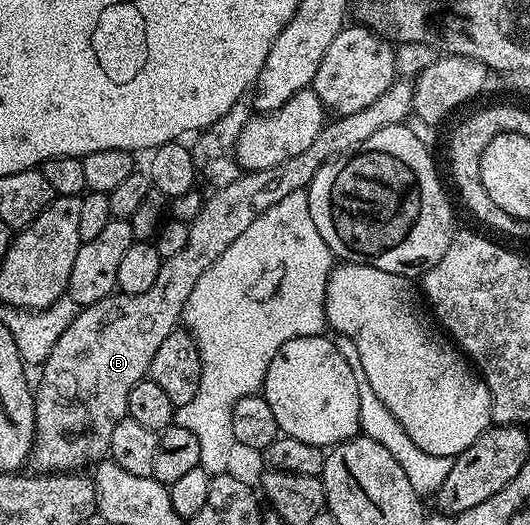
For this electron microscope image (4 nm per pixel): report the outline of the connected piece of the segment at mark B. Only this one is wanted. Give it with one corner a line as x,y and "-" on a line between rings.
394,81
389,86
387,93
367,109
359,109
350,115
342,115
328,122
324,129
315,137
299,157
287,157
287,161
279,161
279,165
271,165
271,169
262,171
245,171
237,180
231,182
226,188
216,188
213,196
206,198
201,204
199,217
188,224
189,240
179,253
174,256
167,256
161,260
159,277
155,277
155,285
147,289
147,293
135,293
134,295
123,295
114,293
108,295
103,301
99,301
90,307
82,307
77,316
64,329
63,335
55,341
50,355
44,363
40,364
41,380
36,380
33,393
33,404
35,405
35,433
33,434
33,450
31,452
31,463
34,463
36,470
41,473
73,473
84,465
88,459
101,461
109,454
111,445
111,433
119,421
128,416
127,397
131,389
141,379
146,378
149,373
149,366
155,357
155,349
167,341
171,332
178,330
183,319
183,312
187,305
187,297
191,297
191,289
199,285
199,277
211,269
219,257
251,225
262,215
271,209
271,205
279,205
283,197
291,197
291,193
305,191
310,181
319,173
319,169
332,159
338,159
341,155
349,155
367,141
379,129
387,129
387,125
405,123
414,114
413,110
413,88
414,84
409,81

